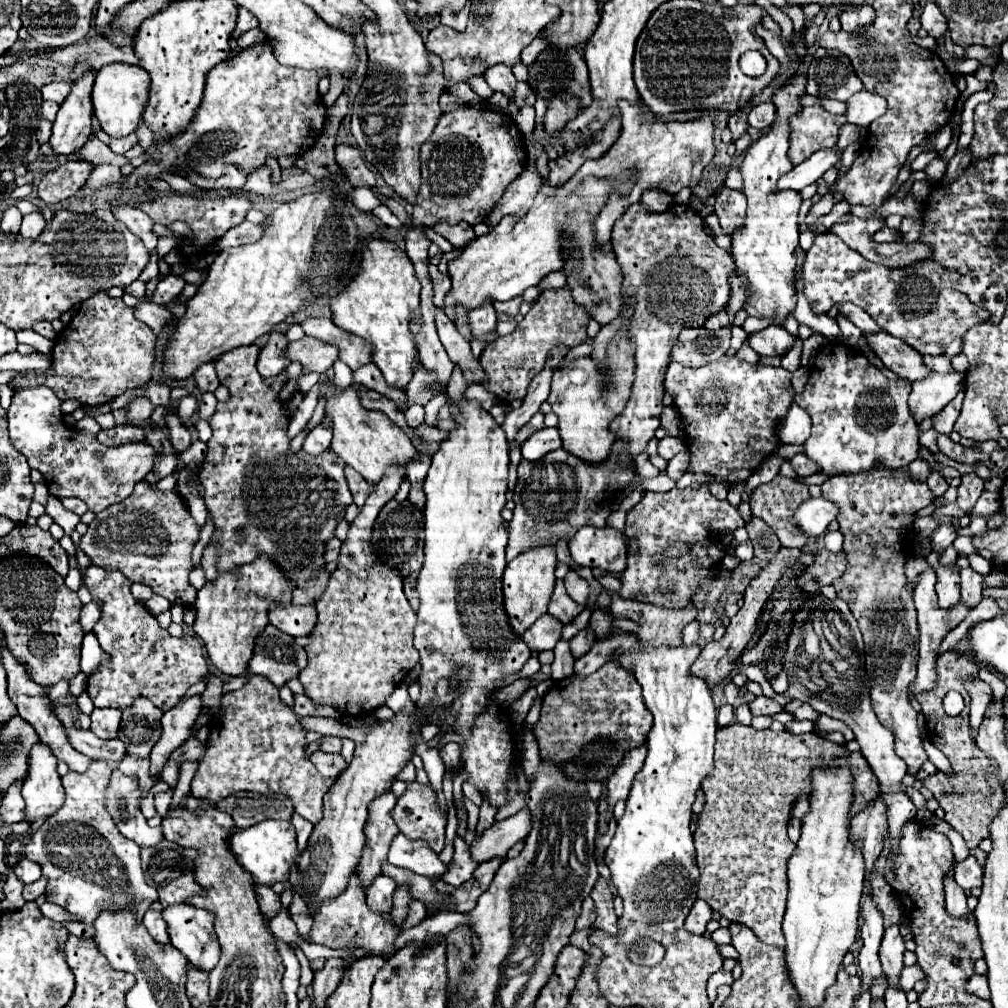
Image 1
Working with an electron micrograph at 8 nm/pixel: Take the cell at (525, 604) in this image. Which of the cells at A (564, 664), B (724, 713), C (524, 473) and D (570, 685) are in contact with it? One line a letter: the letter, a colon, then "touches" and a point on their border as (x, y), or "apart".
A: apart
B: apart
C: touches (530, 548)
D: apart

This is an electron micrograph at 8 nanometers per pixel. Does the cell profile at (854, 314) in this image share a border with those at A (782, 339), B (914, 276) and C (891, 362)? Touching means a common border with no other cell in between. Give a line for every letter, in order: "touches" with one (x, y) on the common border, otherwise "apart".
A: apart
B: touches (865, 312)
C: touches (873, 333)

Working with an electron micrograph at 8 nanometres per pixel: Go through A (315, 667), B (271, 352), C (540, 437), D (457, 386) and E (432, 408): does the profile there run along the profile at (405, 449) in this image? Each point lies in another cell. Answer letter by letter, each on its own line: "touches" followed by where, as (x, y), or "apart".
A: touches (386, 470)
B: apart
C: apart
D: apart
E: apart

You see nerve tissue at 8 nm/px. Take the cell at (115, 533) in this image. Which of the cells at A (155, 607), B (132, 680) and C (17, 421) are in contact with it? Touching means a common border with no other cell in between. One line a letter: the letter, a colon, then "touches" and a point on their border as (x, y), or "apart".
A: touches (163, 597)
B: touches (113, 570)
C: touches (122, 500)

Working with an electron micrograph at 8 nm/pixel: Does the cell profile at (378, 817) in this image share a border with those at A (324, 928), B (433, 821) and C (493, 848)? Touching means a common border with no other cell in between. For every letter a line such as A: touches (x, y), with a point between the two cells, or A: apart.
A: touches (360, 883)
B: touches (392, 818)
C: apart

